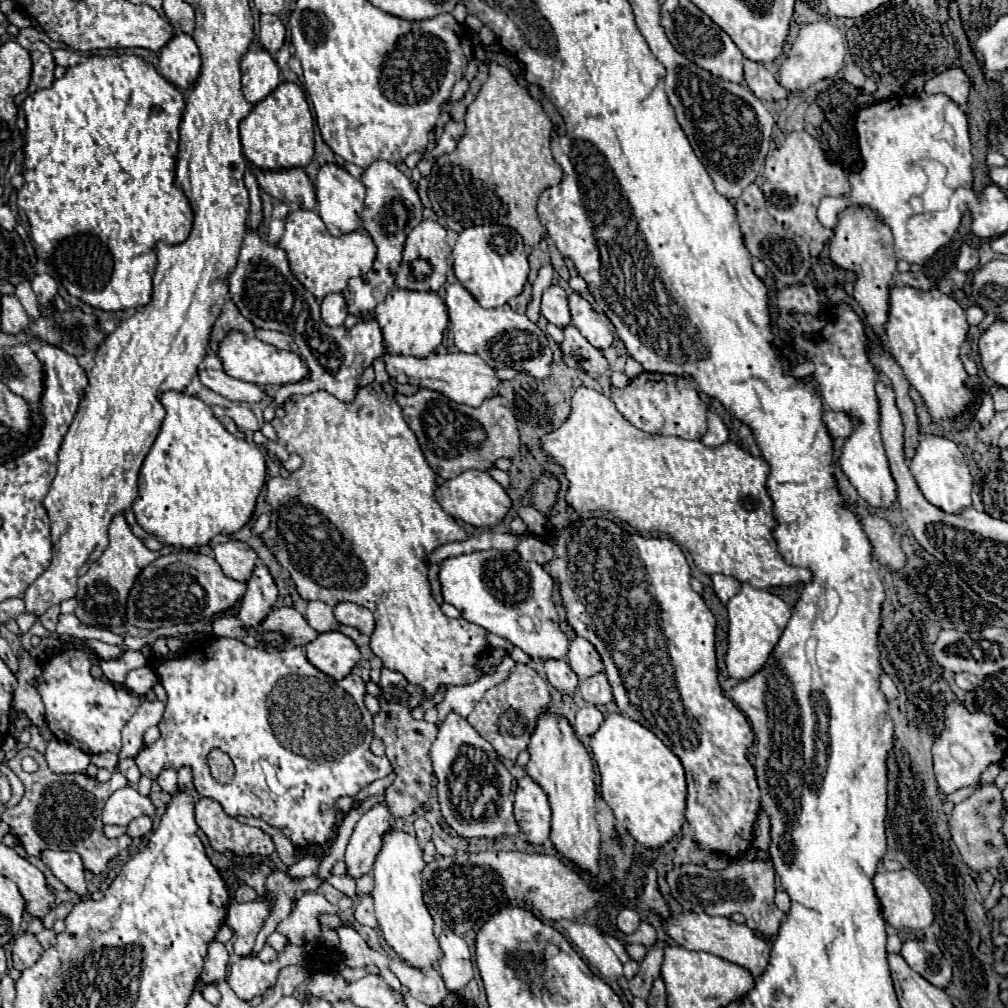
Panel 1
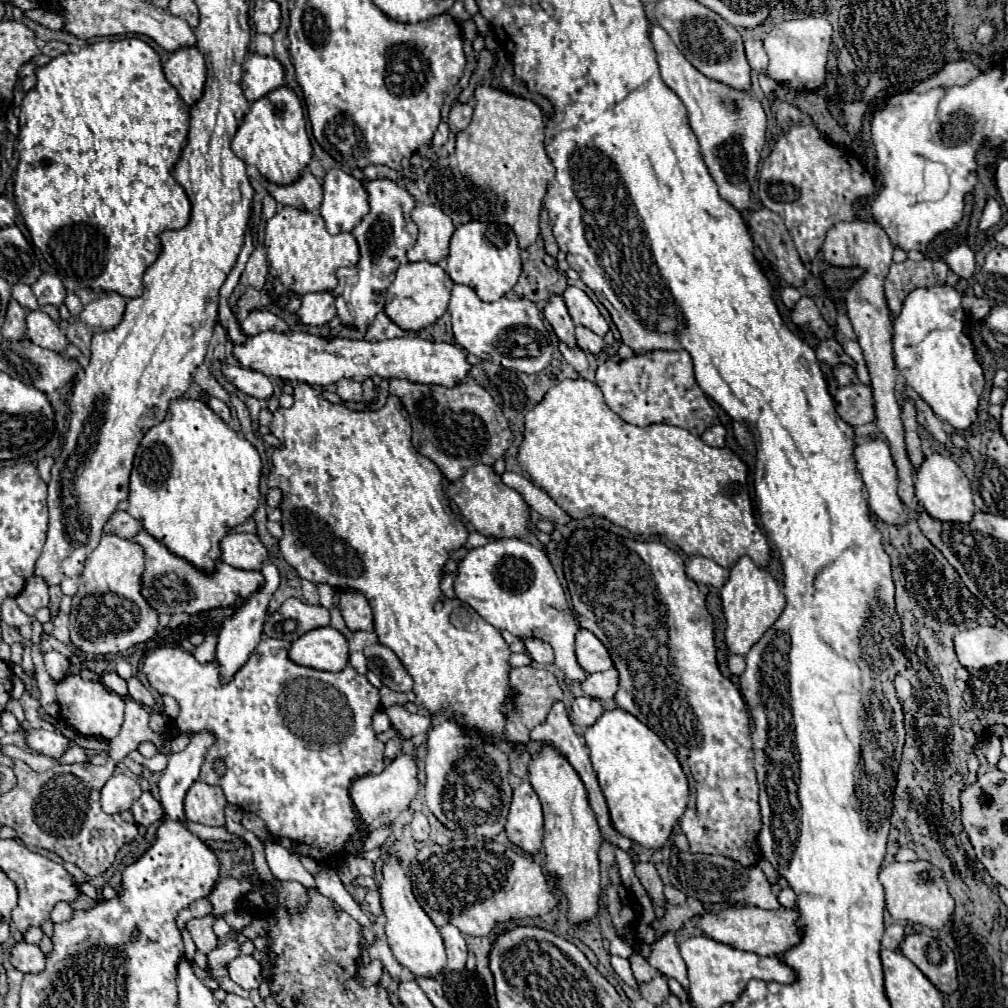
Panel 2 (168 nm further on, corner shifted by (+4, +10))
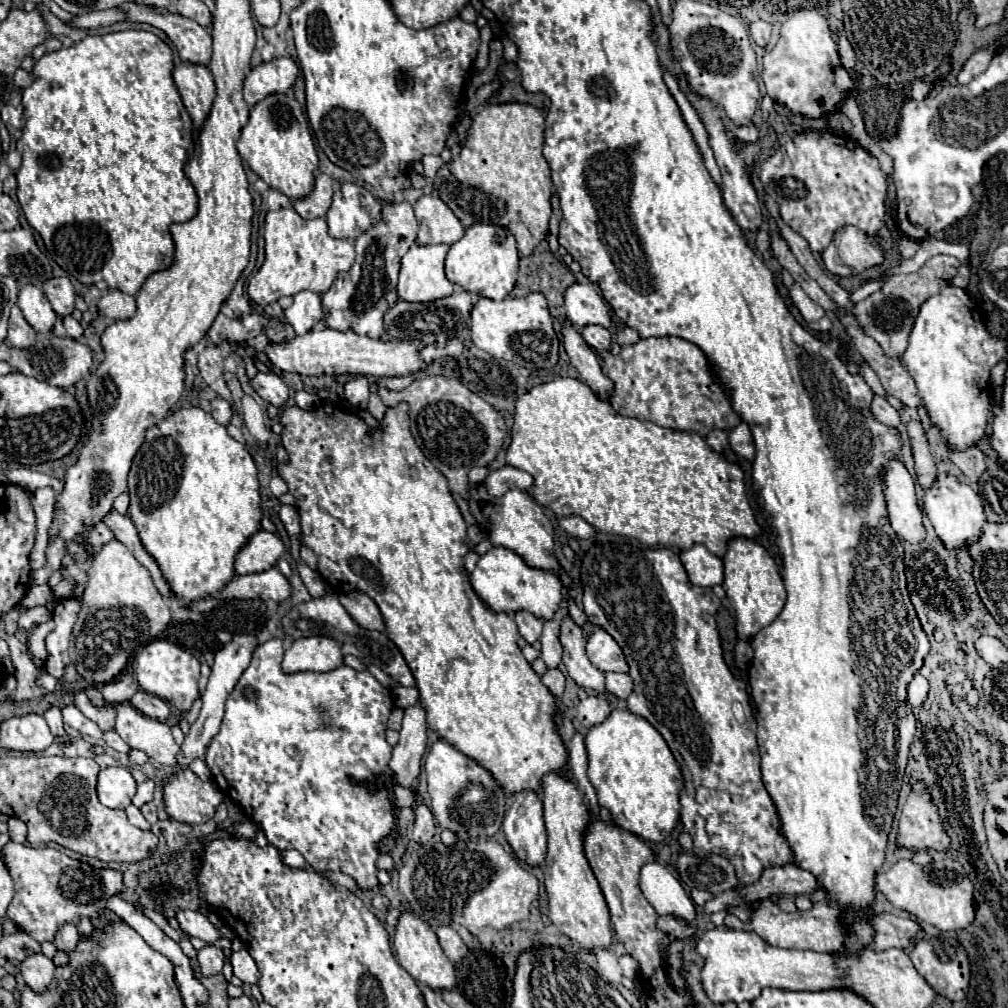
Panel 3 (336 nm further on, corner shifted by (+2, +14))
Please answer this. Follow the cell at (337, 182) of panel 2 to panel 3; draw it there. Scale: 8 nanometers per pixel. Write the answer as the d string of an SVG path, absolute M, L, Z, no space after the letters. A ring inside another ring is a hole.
M340 184L334 194L334 202L326 214L330 234L334 238L354 240L380 222L382 206L380 202L358 184Z

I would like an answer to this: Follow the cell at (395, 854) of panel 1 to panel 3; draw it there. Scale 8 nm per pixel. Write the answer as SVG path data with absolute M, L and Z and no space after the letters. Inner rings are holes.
M408 910L398 918L398 926L396 926L396 934L394 934L394 950L396 950L396 958L398 958L400 966L416 982L426 984L432 990L454 990L456 988L456 970L452 966L452 962L446 958L446 954L442 952L434 930Z

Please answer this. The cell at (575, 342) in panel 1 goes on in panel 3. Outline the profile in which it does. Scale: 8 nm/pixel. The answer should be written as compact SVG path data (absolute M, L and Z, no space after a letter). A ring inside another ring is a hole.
M586 326L586 328L582 328L582 338L596 352L610 350L610 344L612 344L610 342L610 332L604 326Z

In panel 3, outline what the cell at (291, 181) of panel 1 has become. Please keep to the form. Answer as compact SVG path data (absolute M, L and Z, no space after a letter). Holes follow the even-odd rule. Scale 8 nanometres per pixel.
M318 174L316 176L316 188L310 196L302 198L302 200L292 200L294 210L304 218L304 220L312 220L312 218L324 218L330 202L334 196L334 188L332 188L332 178L328 174Z

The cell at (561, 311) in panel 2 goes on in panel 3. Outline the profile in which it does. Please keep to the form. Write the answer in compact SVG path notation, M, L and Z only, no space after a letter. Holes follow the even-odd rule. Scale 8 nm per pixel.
M570 322L564 324L564 348L572 366L578 370L580 380L586 382L594 390L594 394L598 394L598 398L610 400L614 392L614 384L610 382L610 378L602 374L594 350L584 342L580 332Z

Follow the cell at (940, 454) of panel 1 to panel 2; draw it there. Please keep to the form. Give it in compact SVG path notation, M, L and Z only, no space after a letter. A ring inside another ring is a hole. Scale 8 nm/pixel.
M930 452L920 468L916 470L914 476L914 486L916 486L916 496L926 508L926 512L938 520L944 522L970 522L976 506L972 502L972 490L970 490L970 480L962 472L962 468L954 462L950 454L942 452Z

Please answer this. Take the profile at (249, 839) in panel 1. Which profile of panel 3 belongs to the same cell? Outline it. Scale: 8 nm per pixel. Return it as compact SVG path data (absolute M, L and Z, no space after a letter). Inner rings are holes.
M176 770L164 780L164 808L166 814L184 824L204 824L214 818L216 806L224 794L214 782L200 780L194 772Z

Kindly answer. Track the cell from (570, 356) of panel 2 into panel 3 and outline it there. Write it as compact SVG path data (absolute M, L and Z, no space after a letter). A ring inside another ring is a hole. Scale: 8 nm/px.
M554 378L518 398L506 464L534 478L528 494L556 518L580 516L600 532L636 538L646 546L662 544L686 550L692 544L702 544L722 558L730 538L756 538L760 532L744 494L744 474L736 464L712 452L694 432L678 432L620 416L578 378Z

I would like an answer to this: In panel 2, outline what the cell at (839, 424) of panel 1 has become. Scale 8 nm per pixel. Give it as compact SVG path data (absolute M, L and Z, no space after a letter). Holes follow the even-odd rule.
M860 382L844 386L834 394L836 412L844 422L850 426L868 424L874 420L874 406L872 406L872 390Z

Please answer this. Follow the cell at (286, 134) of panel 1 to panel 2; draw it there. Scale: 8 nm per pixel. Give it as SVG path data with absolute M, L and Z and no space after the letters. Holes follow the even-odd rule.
M280 86L262 96L260 100L252 102L248 114L244 116L244 122L240 124L232 140L232 150L246 164L256 166L260 174L270 182L274 184L294 182L312 158L312 144L306 134L304 108L296 92L288 86Z

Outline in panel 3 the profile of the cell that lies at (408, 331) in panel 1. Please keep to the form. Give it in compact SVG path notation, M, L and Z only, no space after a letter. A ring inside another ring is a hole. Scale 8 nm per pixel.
M414 244L400 266L398 298L408 302L432 302L452 294L452 282L444 274L444 258L450 246Z

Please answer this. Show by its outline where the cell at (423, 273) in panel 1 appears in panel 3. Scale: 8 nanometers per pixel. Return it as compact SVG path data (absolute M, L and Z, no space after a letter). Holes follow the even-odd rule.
M422 196L414 204L414 214L420 224L420 244L454 244L464 234L460 220L438 196Z

